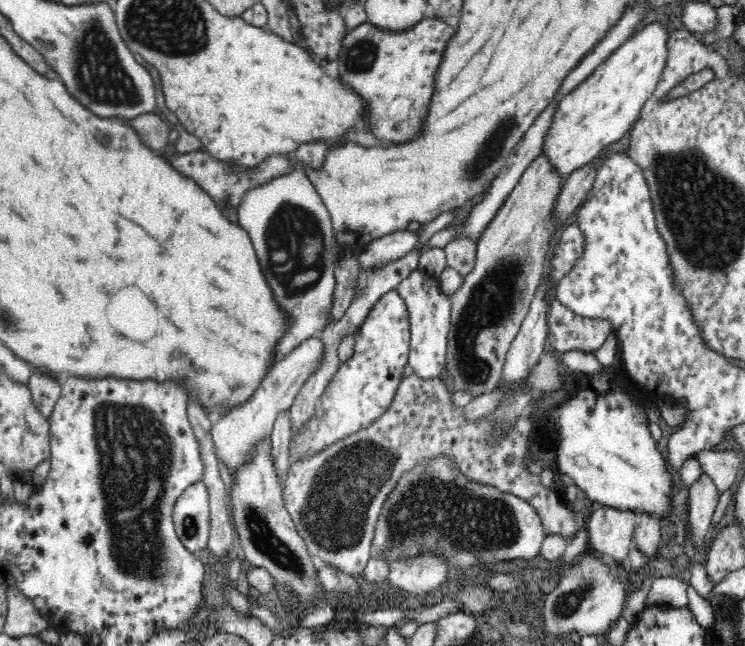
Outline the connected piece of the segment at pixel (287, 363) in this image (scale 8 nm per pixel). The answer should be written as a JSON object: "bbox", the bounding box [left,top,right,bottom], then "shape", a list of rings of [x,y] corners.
{"bbox":[212,336,325,484],"shape":[[[319,336],[310,337],[304,340],[280,359],[271,368],[271,371],[260,383],[257,391],[242,404],[241,407],[230,412],[230,416],[216,419],[212,426],[212,437],[218,458],[226,464],[226,468],[231,474],[232,484],[236,474],[248,466],[249,462],[255,457],[258,446],[270,438],[274,424],[282,412],[289,411],[293,406],[297,394],[301,391],[306,379],[318,370],[325,359],[325,346]]]}

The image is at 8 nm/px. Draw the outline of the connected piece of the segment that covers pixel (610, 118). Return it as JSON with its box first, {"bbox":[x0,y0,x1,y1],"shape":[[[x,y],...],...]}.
{"bbox":[543,22,673,176],"shape":[[[660,22],[650,23],[623,42],[584,82],[562,98],[547,132],[543,152],[564,176],[597,159],[605,146],[618,142],[631,130],[668,66],[669,36],[673,32]]]}

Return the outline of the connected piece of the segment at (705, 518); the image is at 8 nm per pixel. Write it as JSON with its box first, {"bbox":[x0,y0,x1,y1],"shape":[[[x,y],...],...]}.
{"bbox":[689,473,721,548],"shape":[[[705,473],[689,488],[689,522],[696,547],[702,548],[721,492]]]}

